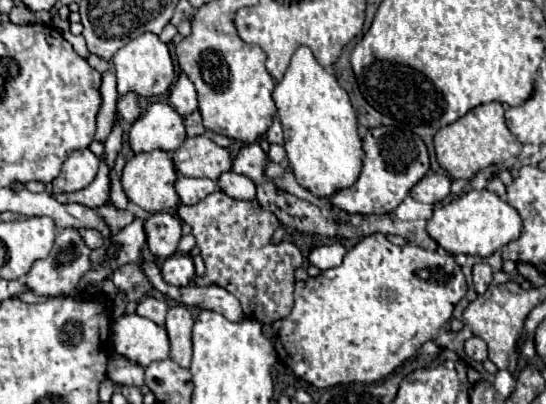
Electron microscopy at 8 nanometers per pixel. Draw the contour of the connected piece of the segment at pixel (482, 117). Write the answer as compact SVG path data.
M500 102L480 104L454 124L444 126L434 136L438 164L450 172L452 178L468 180L486 166L502 166L522 152L522 144L510 134L504 122L504 108Z

